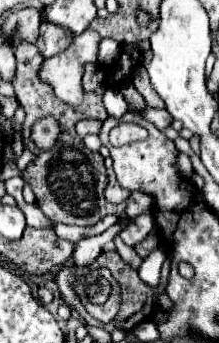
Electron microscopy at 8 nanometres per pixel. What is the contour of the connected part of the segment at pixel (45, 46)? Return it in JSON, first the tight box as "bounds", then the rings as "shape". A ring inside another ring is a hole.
{"bounds":[36,21,76,57],"shape":[[[44,21],[40,27],[40,37],[36,41],[36,47],[44,57],[54,57],[54,55],[62,53],[72,43],[74,37],[76,35],[70,35],[64,27],[58,27],[50,21]]]}

